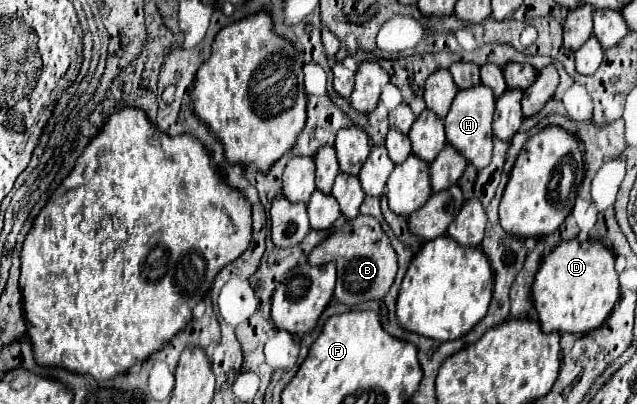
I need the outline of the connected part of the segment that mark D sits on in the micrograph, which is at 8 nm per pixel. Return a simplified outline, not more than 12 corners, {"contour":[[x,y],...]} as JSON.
{"contour":[[566,240],[532,286],[544,332],[586,334],[620,298],[614,254]]}

